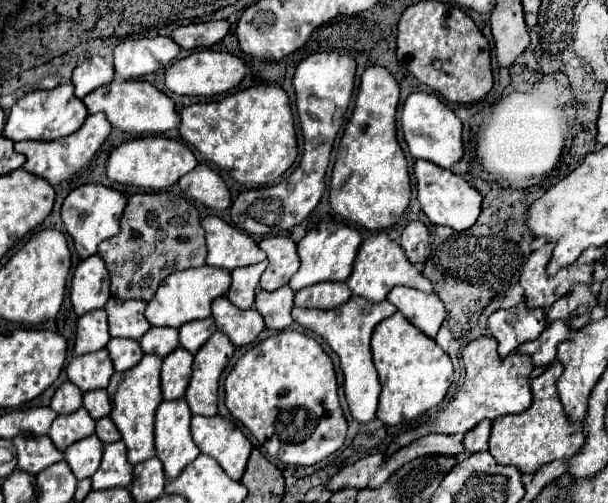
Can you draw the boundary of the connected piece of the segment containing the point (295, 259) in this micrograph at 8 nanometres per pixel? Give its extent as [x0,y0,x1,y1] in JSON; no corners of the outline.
[259,236,299,292]

